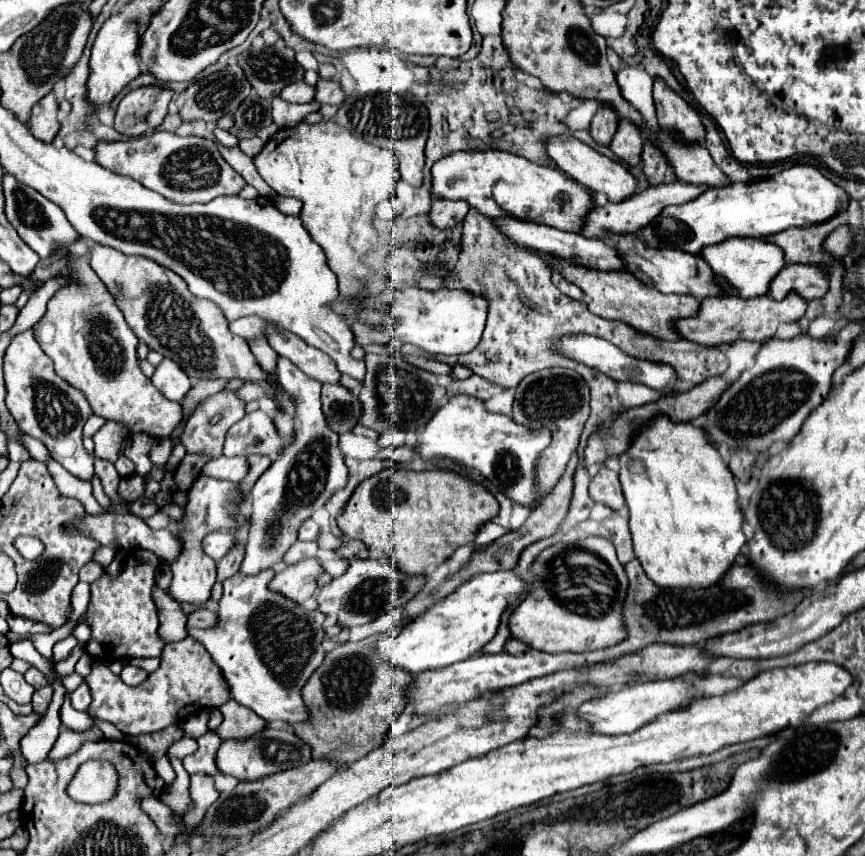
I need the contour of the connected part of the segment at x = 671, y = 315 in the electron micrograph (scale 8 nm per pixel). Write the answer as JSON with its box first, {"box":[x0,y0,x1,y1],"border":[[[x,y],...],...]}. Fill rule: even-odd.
{"box":[555,261,699,341],"border":[[[557,261],[555,269],[561,271],[561,275],[579,285],[585,293],[585,303],[589,305],[589,311],[605,317],[605,319],[613,319],[613,321],[623,321],[627,325],[631,325],[633,329],[641,331],[641,333],[649,333],[657,339],[663,341],[677,341],[681,339],[681,335],[675,331],[675,321],[683,319],[683,317],[693,317],[699,311],[699,301],[691,295],[663,295],[659,291],[653,291],[653,287],[643,285],[643,281],[635,279],[631,273],[619,273],[619,271],[589,271],[583,267],[575,267],[567,261]]]}

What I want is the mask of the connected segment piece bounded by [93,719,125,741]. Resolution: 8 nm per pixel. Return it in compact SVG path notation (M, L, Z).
M95 719L93 723L95 723L95 727L99 727L105 733L105 739L111 739L111 741L123 741L125 739L125 735L113 723L103 723L101 719Z

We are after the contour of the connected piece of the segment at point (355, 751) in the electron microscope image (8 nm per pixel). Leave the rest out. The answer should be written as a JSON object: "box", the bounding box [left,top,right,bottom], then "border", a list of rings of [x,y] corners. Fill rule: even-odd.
{"box":[295,637,413,767],"border":[[[375,637],[363,639],[359,643],[345,643],[343,647],[327,653],[323,665],[311,675],[311,679],[303,687],[303,699],[309,709],[307,723],[297,723],[295,733],[299,737],[305,737],[307,743],[313,747],[313,757],[327,759],[335,763],[337,767],[347,767],[355,761],[359,761],[363,755],[371,753],[373,749],[381,747],[389,727],[395,723],[395,719],[405,709],[403,701],[403,689],[413,679],[411,673],[401,671],[385,661],[381,661],[375,655]]]}

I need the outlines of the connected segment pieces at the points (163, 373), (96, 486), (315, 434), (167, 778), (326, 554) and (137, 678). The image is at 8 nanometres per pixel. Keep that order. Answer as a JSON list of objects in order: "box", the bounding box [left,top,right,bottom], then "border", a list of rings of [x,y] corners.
[{"box":[151,357,191,401],"border":[[[167,357],[157,365],[151,381],[171,401],[173,401],[173,397],[177,397],[177,401],[179,401],[179,397],[185,397],[185,393],[191,387],[187,373],[179,365],[175,365],[175,361],[171,361]]]},{"box":[91,475,109,509],"border":[[[95,475],[95,479],[91,479],[91,485],[93,485],[93,495],[95,499],[101,503],[103,509],[109,507],[109,497],[103,493],[103,485],[101,485],[101,479]]]},{"box":[239,357,347,575],"border":[[[277,357],[275,373],[283,389],[297,401],[299,429],[295,433],[295,441],[285,447],[283,455],[273,461],[251,489],[251,529],[245,559],[239,567],[239,573],[243,575],[257,575],[259,571],[279,565],[287,549],[297,541],[297,531],[303,521],[347,483],[347,467],[337,447],[337,433],[329,431],[321,411],[321,383],[299,371],[299,367],[285,357]]]},{"box":[153,755,176,784],"border":[[[166,755],[153,762],[153,766],[166,784],[171,784],[175,780],[176,774],[172,770],[170,761]]]},{"box":[317,549,349,577],"border":[[[319,549],[319,551],[317,551],[317,557],[319,557],[323,569],[325,569],[329,575],[333,575],[333,577],[339,577],[339,575],[343,575],[343,571],[347,571],[349,559],[341,557],[341,555],[335,553],[335,551]]]},{"box":[121,665,147,685],"border":[[[127,665],[121,675],[123,675],[123,681],[127,685],[139,685],[141,681],[147,679],[147,671],[141,667],[135,667],[135,665]]]}]

